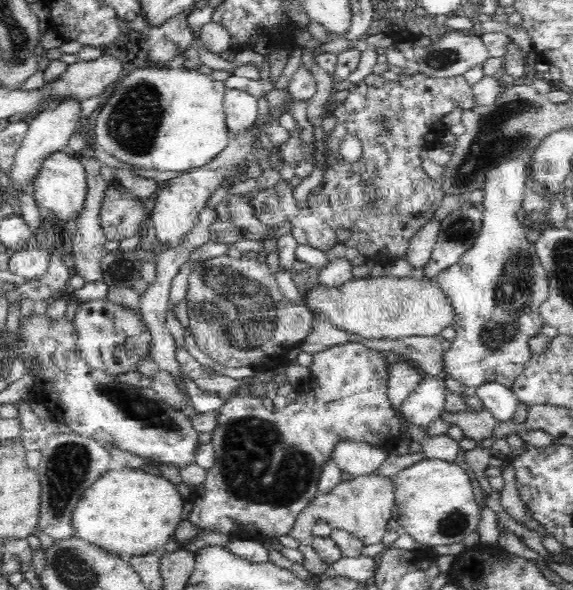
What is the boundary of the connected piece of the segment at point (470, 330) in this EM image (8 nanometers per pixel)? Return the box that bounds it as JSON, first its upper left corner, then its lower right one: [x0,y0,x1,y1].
[436,153,548,388]

